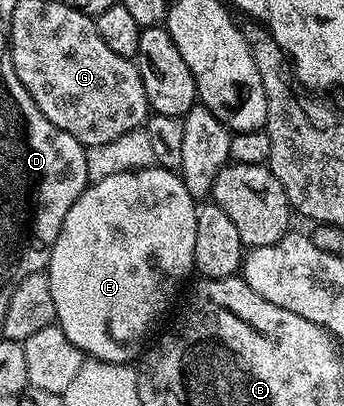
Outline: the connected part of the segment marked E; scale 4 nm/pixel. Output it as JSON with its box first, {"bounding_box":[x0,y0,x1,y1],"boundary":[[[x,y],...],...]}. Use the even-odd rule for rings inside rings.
{"bounding_box":[45,166,197,364],"boundary":[[[149,166],[139,167],[135,171],[122,171],[113,173],[113,177],[96,179],[83,192],[77,201],[65,213],[65,221],[61,225],[61,233],[57,233],[57,241],[51,250],[51,260],[47,262],[45,274],[49,281],[49,289],[53,293],[53,305],[55,306],[55,323],[65,333],[69,339],[83,352],[84,356],[100,359],[106,363],[125,363],[130,364],[132,361],[140,358],[144,350],[145,342],[143,338],[147,335],[151,323],[155,323],[171,307],[171,302],[175,299],[175,294],[179,291],[179,286],[183,283],[183,278],[187,274],[192,274],[195,266],[195,246],[197,245],[197,201],[192,198],[191,194],[183,184],[183,176],[173,172],[166,171],[163,167]]]}

